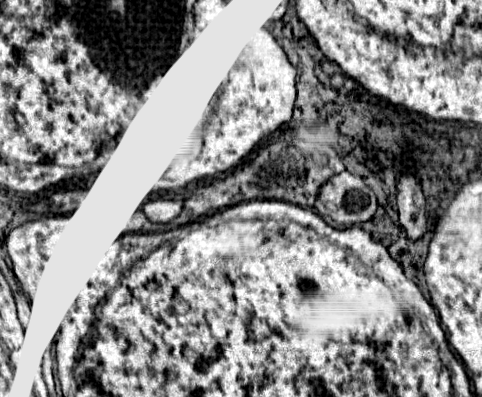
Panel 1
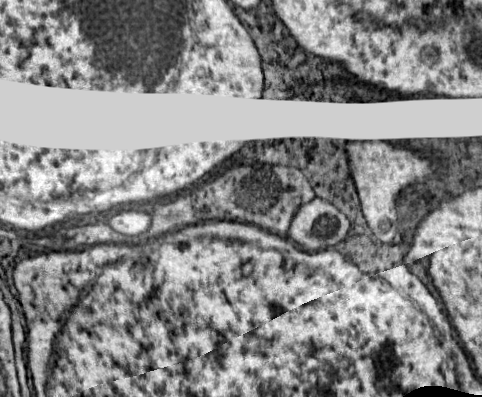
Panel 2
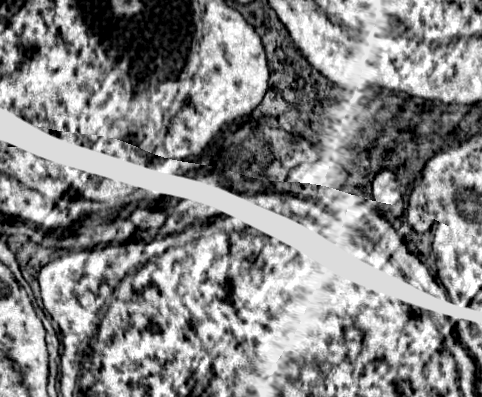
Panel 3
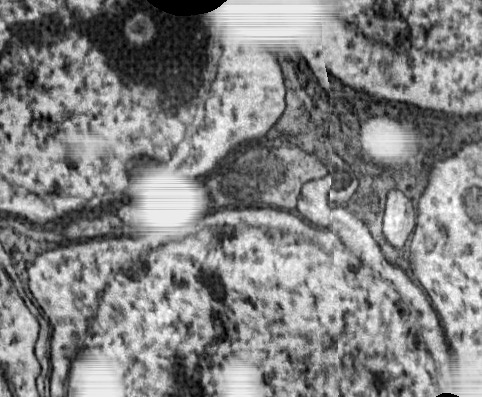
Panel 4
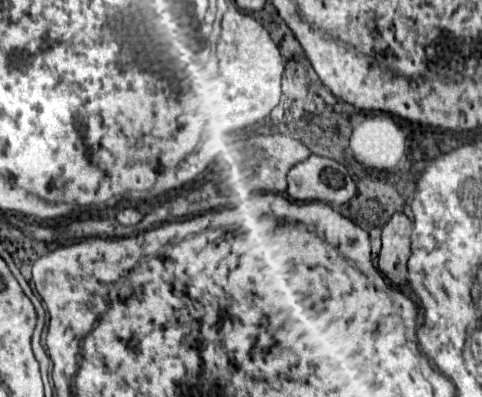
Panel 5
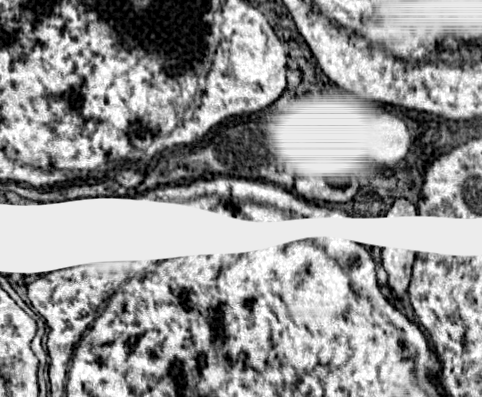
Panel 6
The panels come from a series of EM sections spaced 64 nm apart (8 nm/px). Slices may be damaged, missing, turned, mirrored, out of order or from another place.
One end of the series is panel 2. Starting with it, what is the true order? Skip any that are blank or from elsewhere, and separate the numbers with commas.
2, 1, 3, 4, 6, 5

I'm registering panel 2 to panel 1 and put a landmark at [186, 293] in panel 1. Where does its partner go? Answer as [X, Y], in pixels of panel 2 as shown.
[154, 312]

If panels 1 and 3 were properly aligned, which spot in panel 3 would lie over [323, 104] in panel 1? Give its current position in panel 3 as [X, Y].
[295, 89]

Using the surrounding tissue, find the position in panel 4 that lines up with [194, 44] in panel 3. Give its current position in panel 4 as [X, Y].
[207, 68]

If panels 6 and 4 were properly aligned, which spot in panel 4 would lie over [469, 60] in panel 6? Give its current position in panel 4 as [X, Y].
[468, 63]

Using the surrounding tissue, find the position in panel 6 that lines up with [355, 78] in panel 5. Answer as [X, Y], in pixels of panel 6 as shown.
[359, 73]

